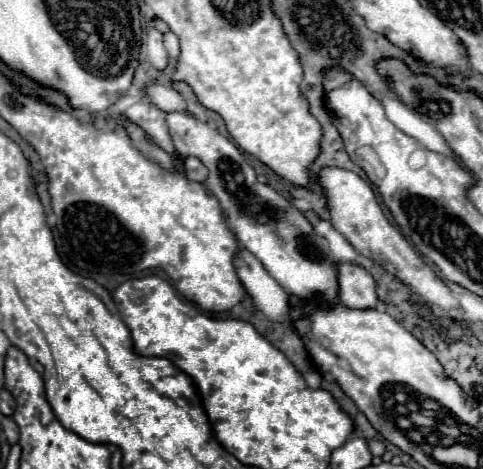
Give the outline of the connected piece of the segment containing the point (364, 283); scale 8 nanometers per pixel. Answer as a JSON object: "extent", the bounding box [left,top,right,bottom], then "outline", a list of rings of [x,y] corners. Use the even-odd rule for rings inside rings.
{"extent":[338,264,378,308],"outline":[[[338,264],[338,300],[348,308],[376,308],[378,296],[374,288],[374,278],[356,264]]]}

